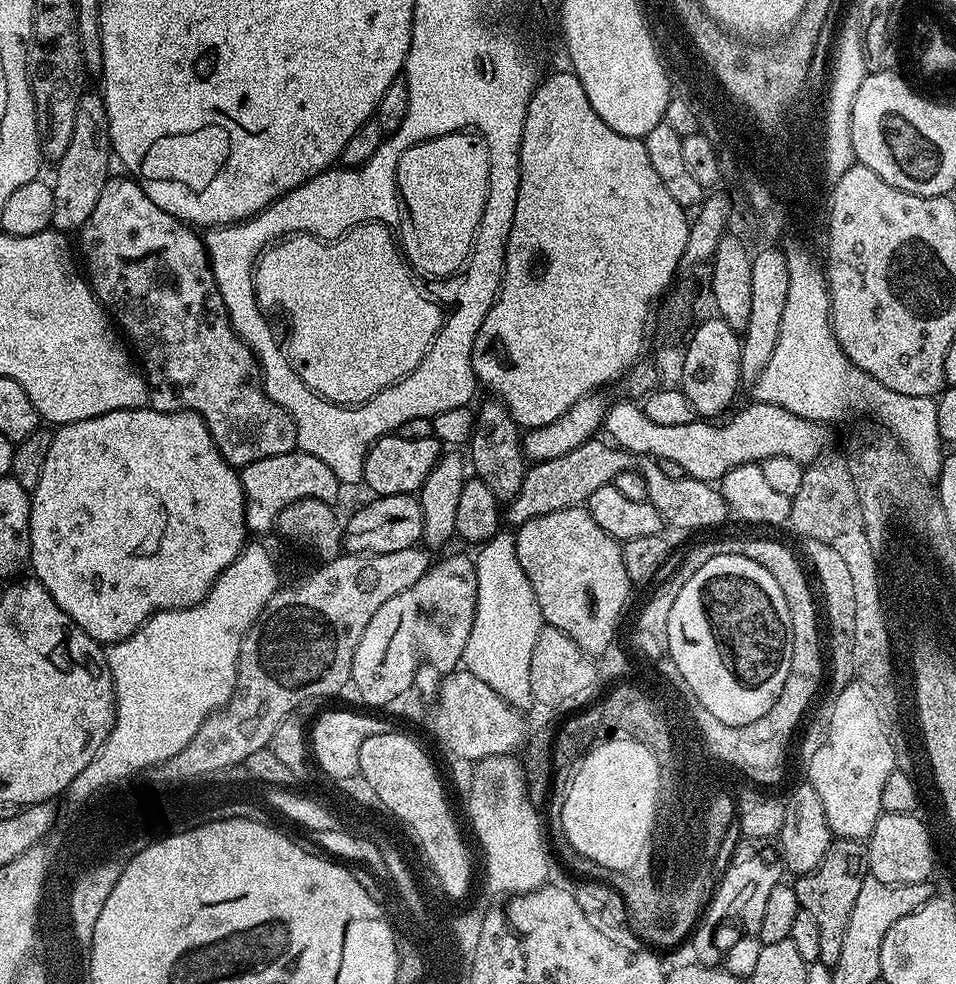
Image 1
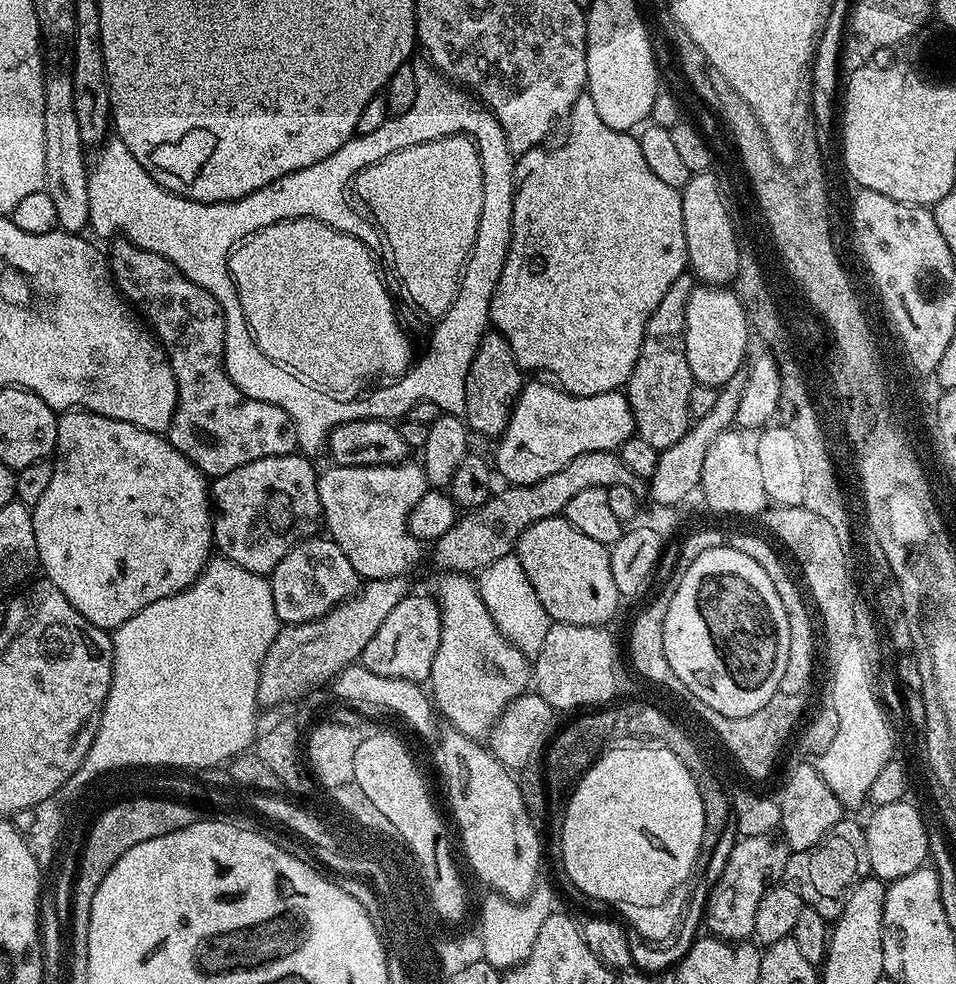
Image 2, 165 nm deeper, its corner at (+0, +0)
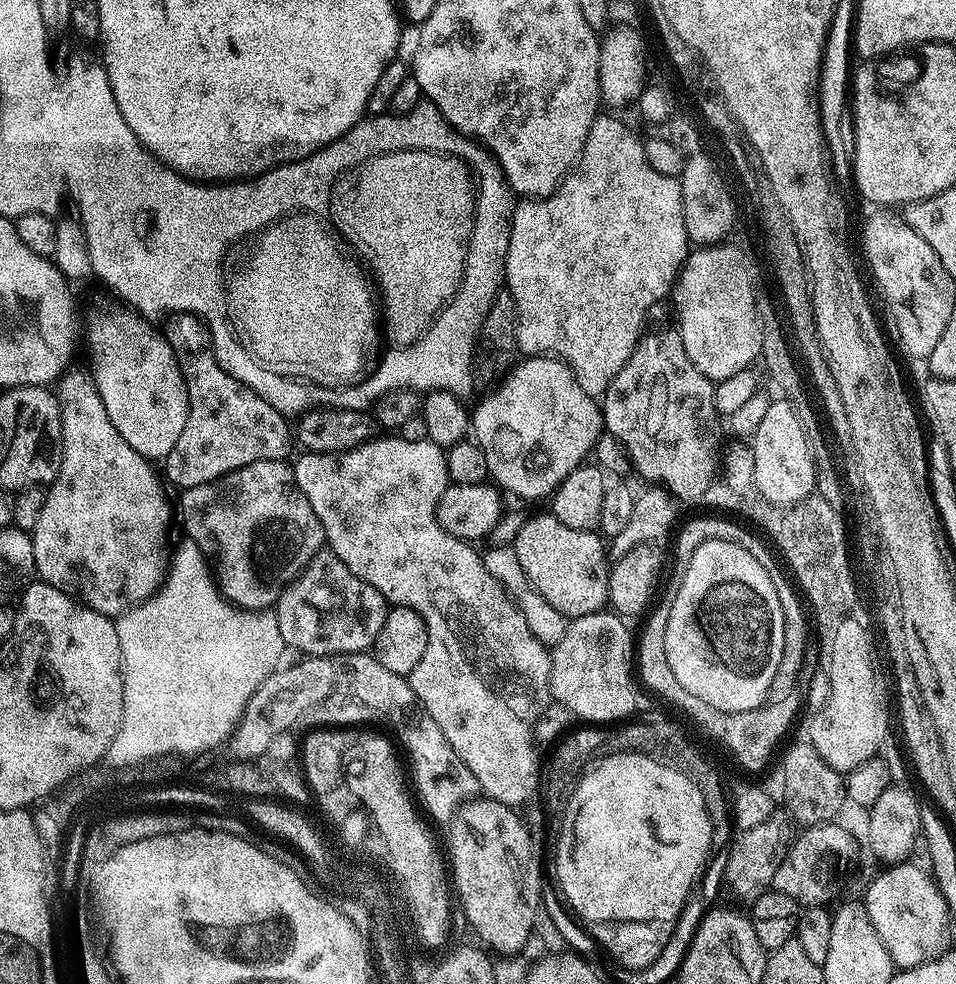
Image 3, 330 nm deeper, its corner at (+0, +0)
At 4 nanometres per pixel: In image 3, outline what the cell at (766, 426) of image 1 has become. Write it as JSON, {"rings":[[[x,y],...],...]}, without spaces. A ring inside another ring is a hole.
{"rings":[[[548,354],[521,359],[499,381],[496,390],[493,396],[486,397],[470,412],[470,432],[476,443],[482,446],[482,454],[486,454],[489,477],[505,493],[513,492],[524,500],[551,497],[556,487],[566,478],[566,474],[570,474],[589,459],[596,447],[596,439],[605,431],[604,413],[597,397],[586,394],[586,390],[578,386],[574,374],[563,360]]]}

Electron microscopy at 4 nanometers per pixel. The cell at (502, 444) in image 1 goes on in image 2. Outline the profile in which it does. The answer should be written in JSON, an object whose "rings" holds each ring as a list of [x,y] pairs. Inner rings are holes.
{"rings":[[[485,332],[466,374],[466,410],[463,419],[475,435],[477,432],[480,436],[498,438],[503,434],[512,413],[512,405],[516,403],[526,383],[525,377],[520,376],[523,376],[522,370],[516,365],[510,342],[506,342],[500,332]]]}

